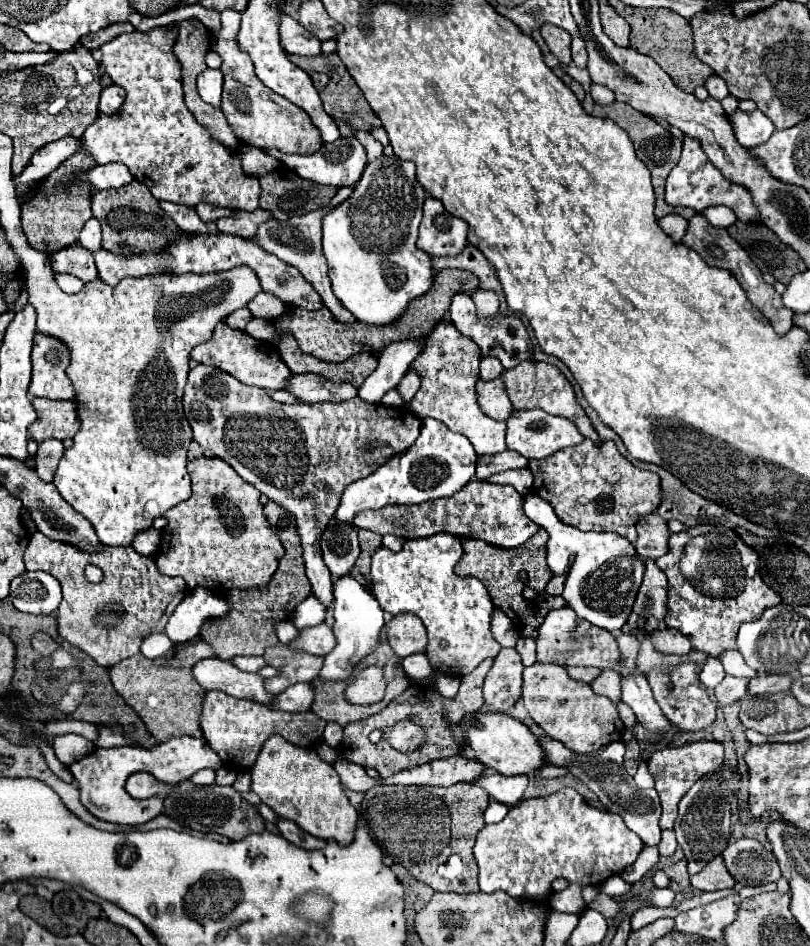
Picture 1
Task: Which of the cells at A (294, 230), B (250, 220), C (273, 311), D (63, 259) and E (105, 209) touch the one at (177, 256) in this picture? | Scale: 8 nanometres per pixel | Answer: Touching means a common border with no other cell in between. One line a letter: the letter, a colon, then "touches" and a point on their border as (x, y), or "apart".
A: touches (294, 267)
B: touches (235, 235)
C: touches (277, 296)
D: touches (96, 265)
E: touches (141, 253)

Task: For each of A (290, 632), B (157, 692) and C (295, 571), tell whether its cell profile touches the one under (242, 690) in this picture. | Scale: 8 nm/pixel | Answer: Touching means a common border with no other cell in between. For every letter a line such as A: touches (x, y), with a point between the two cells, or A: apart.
A: apart
B: touches (195, 677)
C: touches (223, 659)

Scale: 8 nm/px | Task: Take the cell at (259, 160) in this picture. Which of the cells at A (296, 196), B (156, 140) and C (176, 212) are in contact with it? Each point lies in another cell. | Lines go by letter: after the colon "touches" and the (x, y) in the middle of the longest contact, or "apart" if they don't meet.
A: touches (269, 171)
B: touches (242, 167)
C: apart

